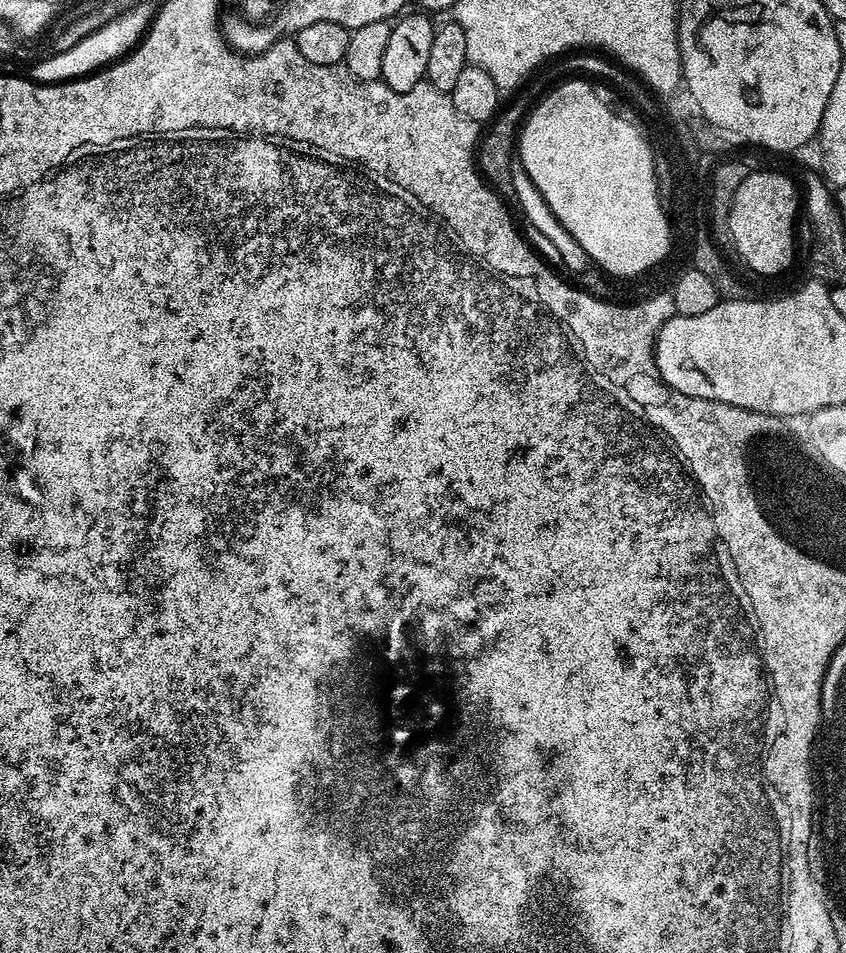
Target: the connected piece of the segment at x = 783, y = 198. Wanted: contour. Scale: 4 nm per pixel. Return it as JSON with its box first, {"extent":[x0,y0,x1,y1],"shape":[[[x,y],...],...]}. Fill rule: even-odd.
{"extent":[726,171,802,276],"shape":[[[749,171],[748,177],[738,186],[732,204],[726,210],[728,216],[728,232],[732,235],[732,244],[740,255],[740,260],[752,272],[760,276],[776,276],[784,272],[792,264],[796,256],[796,232],[792,227],[796,224],[796,210],[801,207],[802,200],[798,195],[798,184],[780,172]]]}

